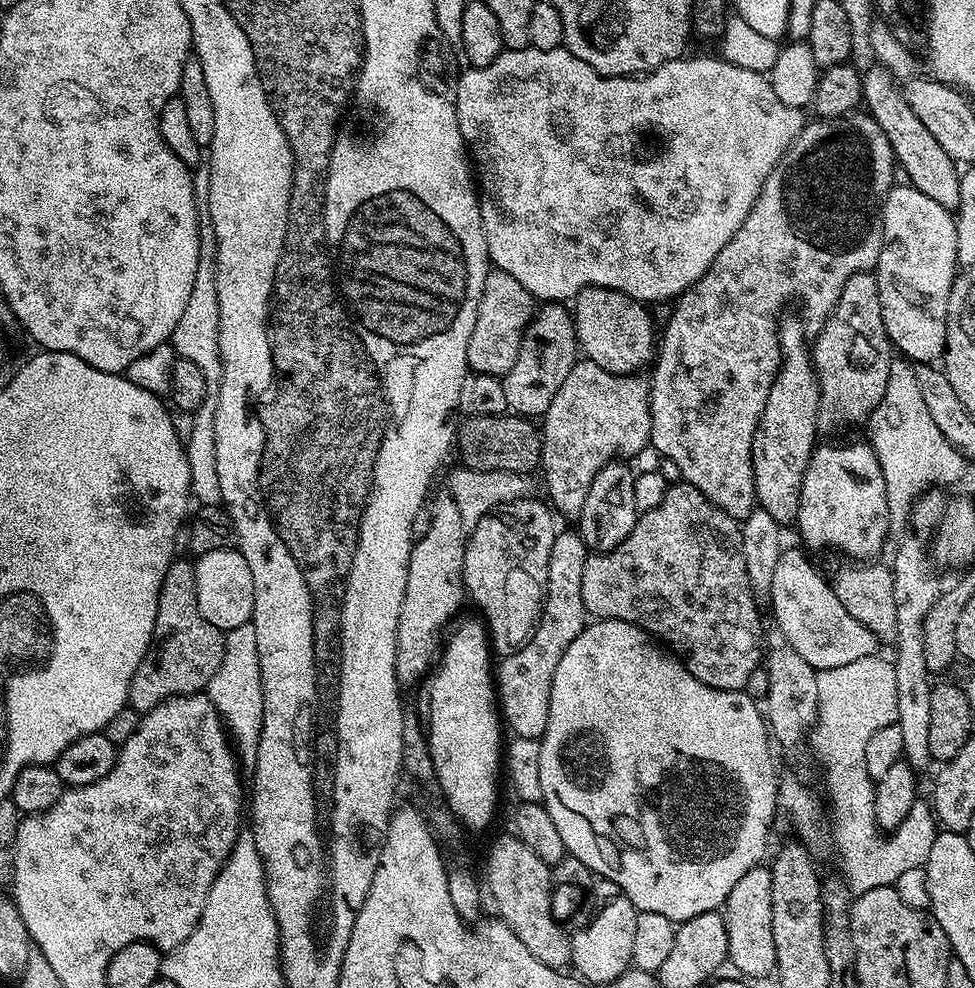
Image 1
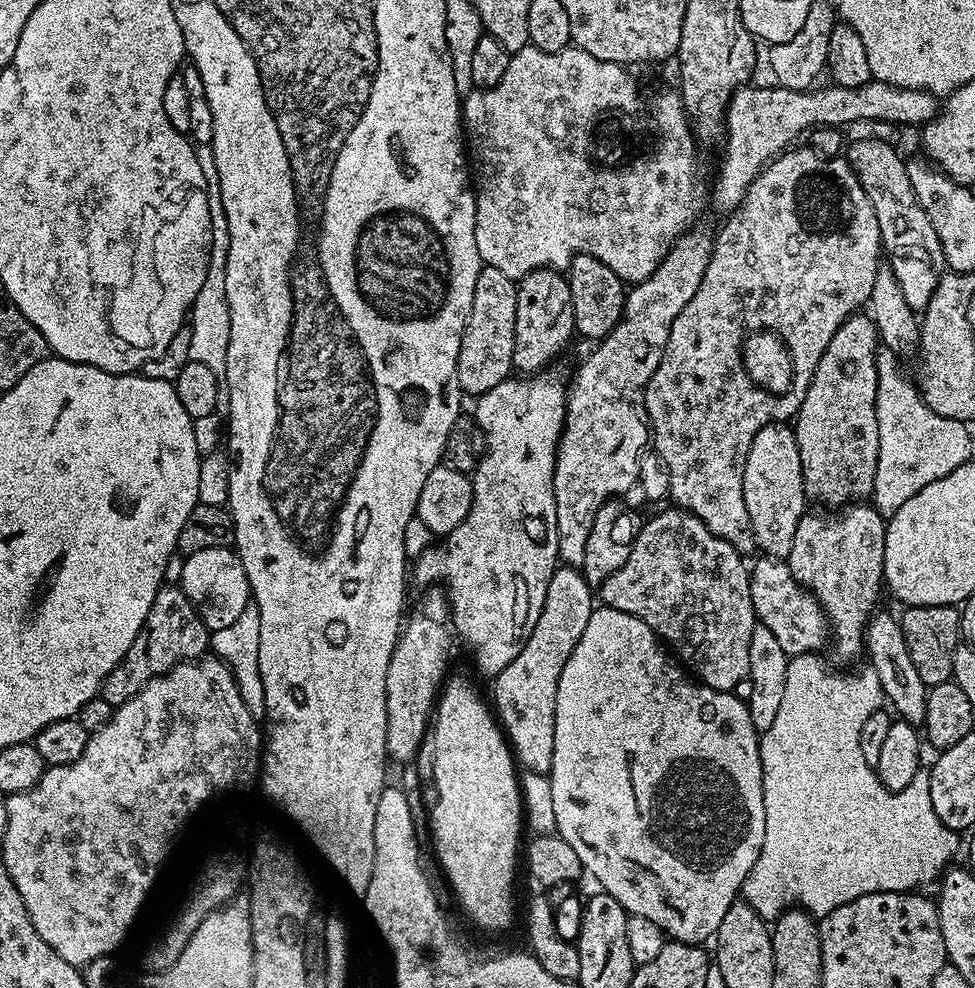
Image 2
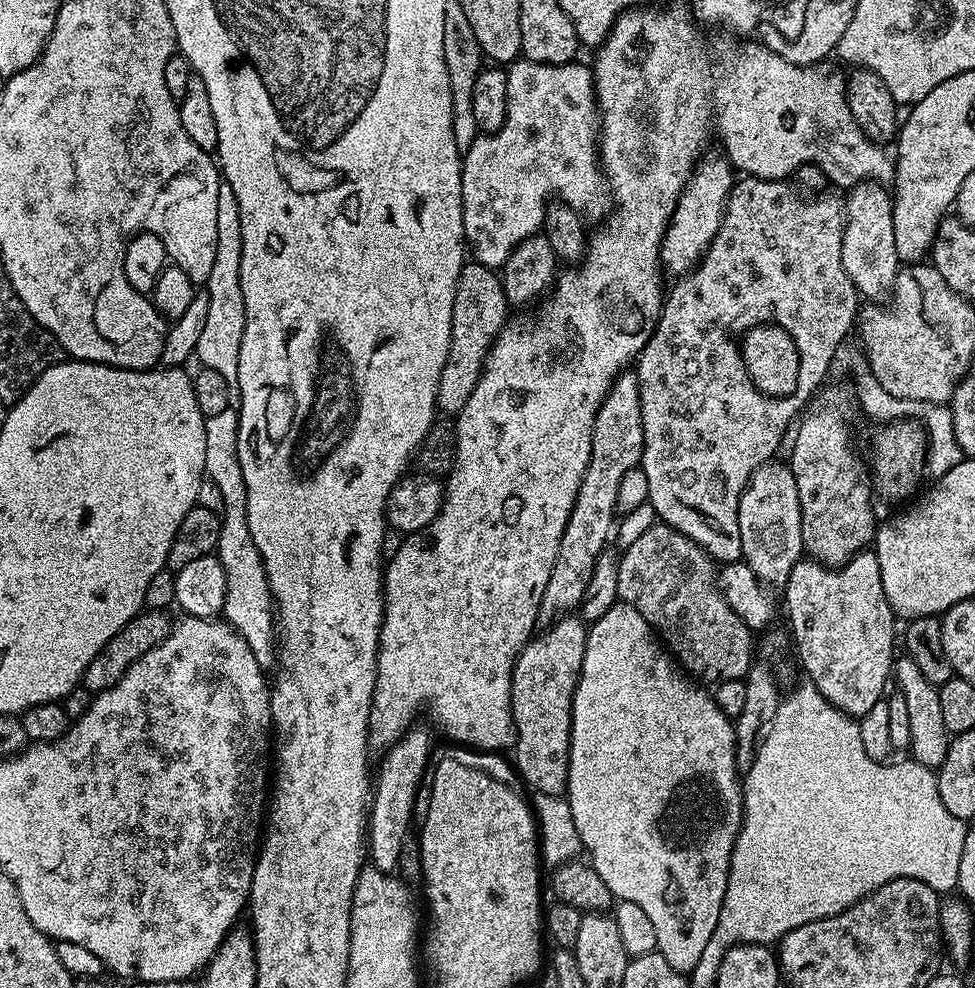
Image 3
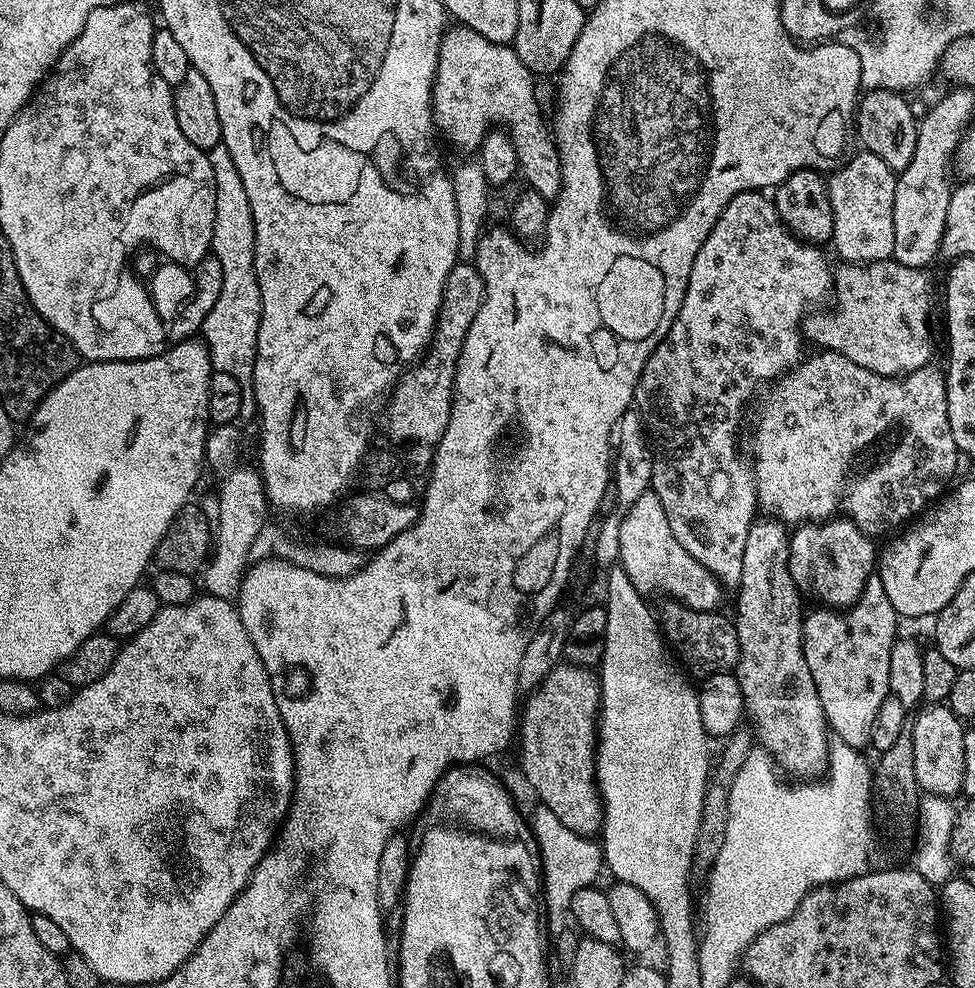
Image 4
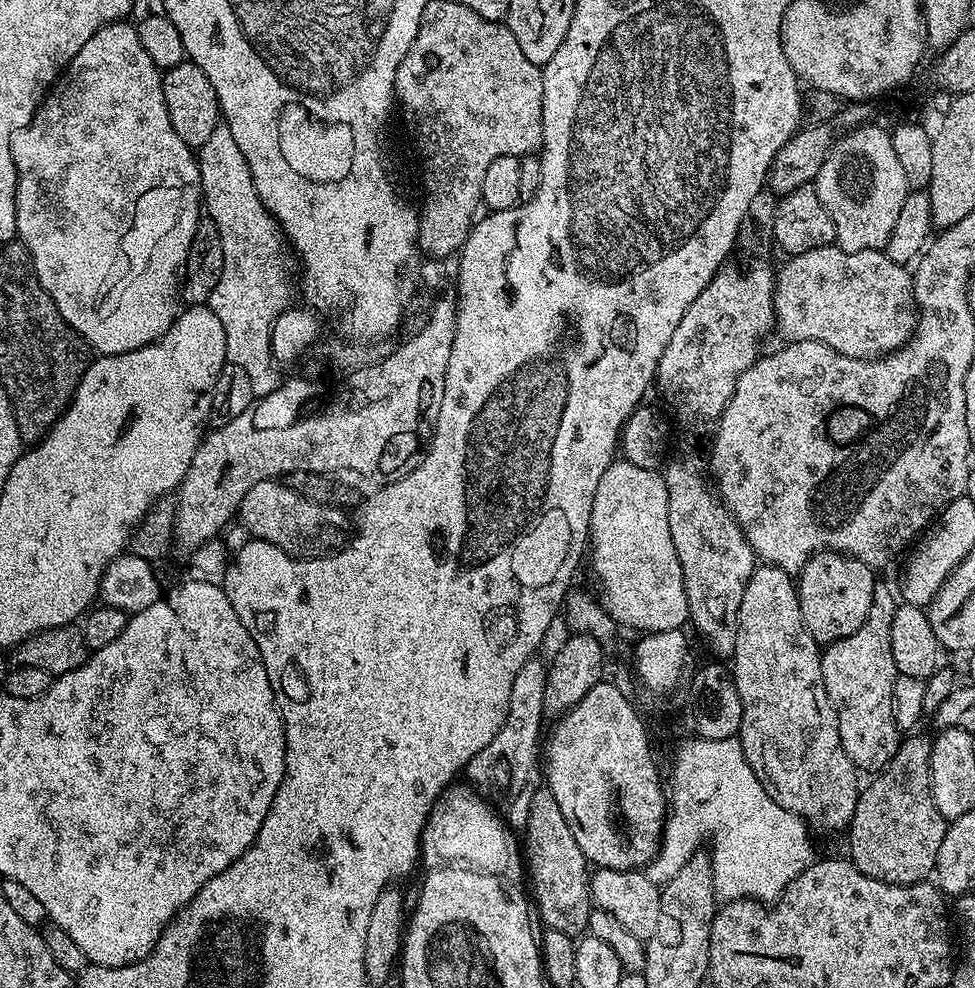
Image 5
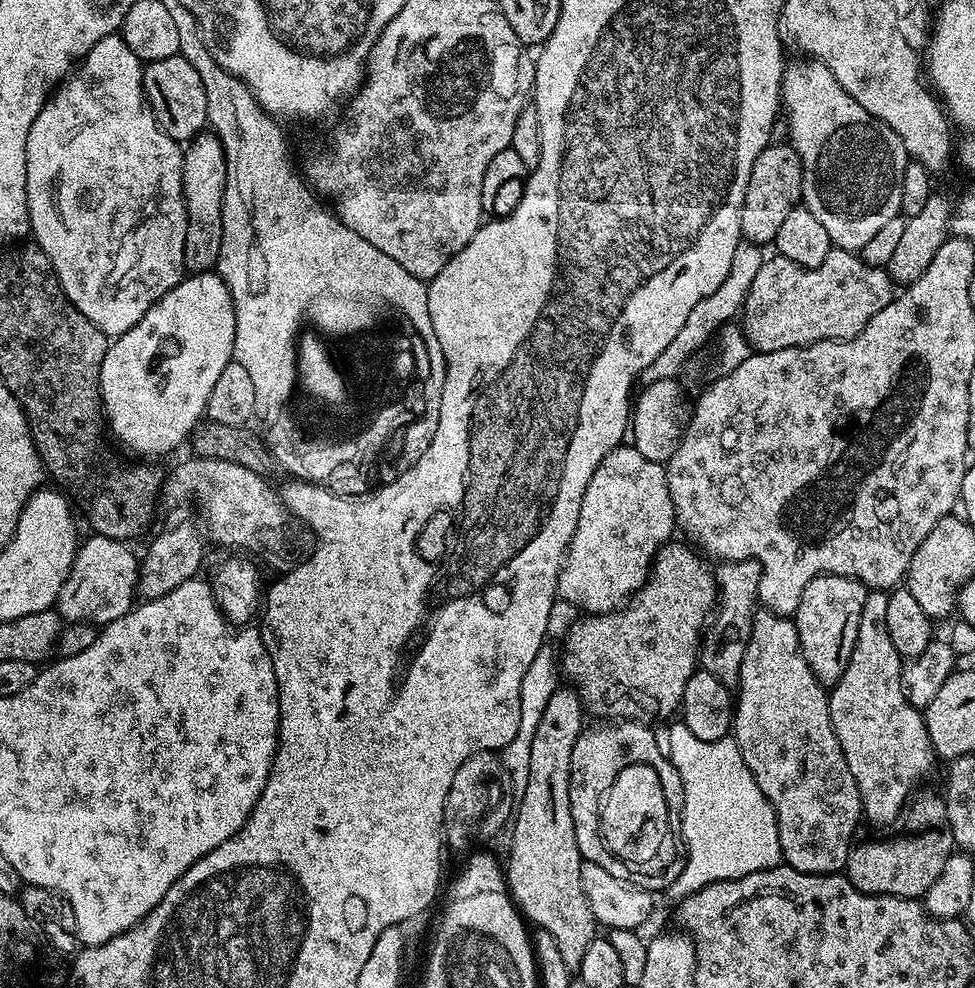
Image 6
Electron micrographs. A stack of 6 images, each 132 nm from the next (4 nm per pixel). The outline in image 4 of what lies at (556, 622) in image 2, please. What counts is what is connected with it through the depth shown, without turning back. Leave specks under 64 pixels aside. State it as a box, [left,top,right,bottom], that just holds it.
[518,662,604,837]

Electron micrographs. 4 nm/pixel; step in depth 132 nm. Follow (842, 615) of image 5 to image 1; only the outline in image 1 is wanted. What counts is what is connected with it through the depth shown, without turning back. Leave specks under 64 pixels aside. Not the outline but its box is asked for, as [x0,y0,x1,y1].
[811,272,894,432]

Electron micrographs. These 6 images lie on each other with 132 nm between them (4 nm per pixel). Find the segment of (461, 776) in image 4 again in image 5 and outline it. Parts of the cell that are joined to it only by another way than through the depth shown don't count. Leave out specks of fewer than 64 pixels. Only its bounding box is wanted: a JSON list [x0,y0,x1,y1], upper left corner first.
[420,782,526,892]

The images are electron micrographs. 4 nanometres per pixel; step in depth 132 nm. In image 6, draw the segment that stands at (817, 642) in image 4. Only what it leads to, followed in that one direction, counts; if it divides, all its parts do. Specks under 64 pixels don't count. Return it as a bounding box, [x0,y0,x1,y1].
[828,591,938,824]

